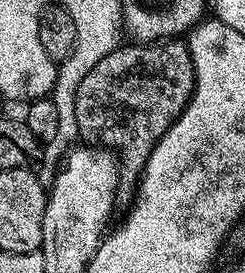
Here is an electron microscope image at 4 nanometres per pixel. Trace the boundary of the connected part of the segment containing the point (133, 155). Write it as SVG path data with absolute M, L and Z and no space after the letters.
M163 39L153 43L119 44L111 53L99 56L99 63L80 82L76 93L76 124L78 136L83 142L103 149L113 149L118 158L119 202L131 200L138 184L142 168L150 158L156 143L172 127L172 123L186 109L190 96L194 93L194 64L190 46L182 39Z

